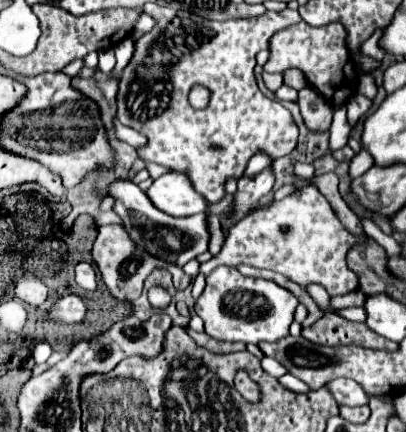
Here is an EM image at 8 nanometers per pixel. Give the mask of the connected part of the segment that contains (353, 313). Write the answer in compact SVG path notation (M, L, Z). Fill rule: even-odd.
M363 307L338 309L336 313L351 321L365 322L366 320L366 311Z

